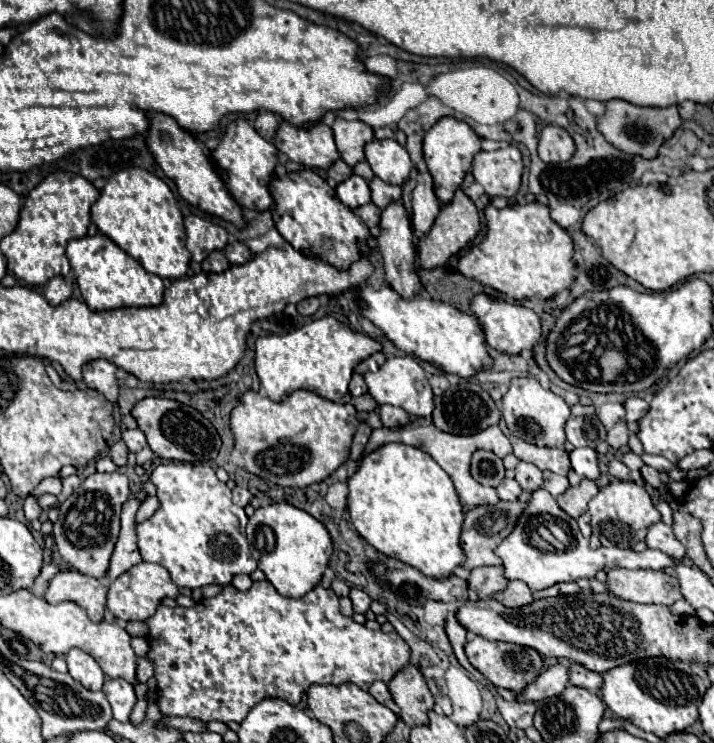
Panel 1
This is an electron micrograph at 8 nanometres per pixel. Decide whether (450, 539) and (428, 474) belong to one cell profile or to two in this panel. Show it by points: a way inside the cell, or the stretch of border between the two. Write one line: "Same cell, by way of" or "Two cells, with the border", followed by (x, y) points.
Same cell, by way of (441, 534), (439, 502)

